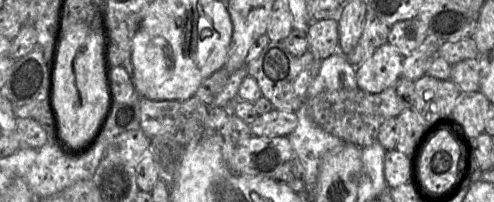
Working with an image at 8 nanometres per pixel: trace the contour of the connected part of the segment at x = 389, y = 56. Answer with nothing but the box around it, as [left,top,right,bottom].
[356,44,404,94]

